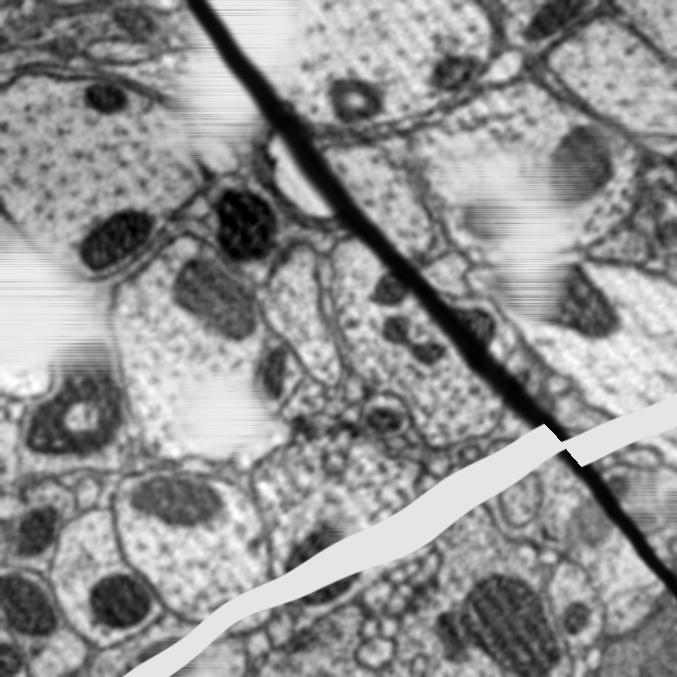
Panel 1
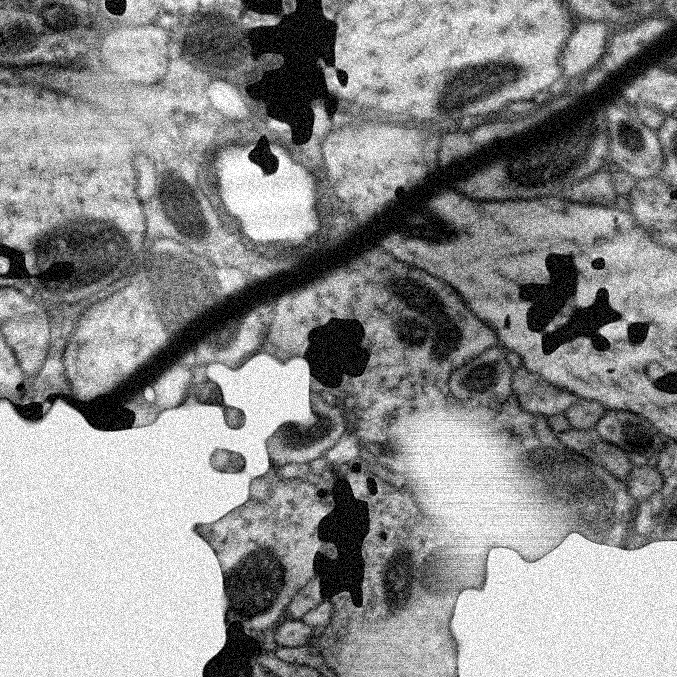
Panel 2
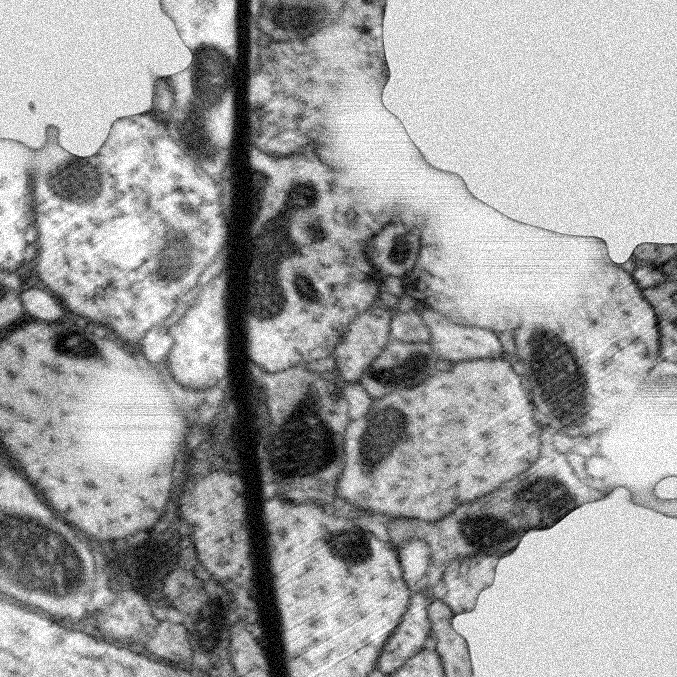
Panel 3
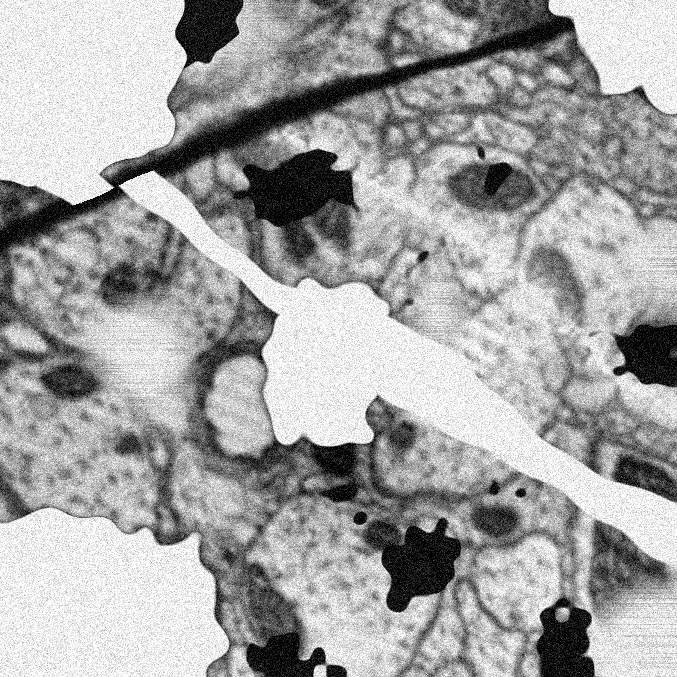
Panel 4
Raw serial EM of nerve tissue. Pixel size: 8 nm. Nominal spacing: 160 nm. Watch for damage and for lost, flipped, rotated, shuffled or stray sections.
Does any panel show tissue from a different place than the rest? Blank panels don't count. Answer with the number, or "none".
none

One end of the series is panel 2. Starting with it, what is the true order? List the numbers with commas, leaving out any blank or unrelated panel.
2, 1, 3, 4

